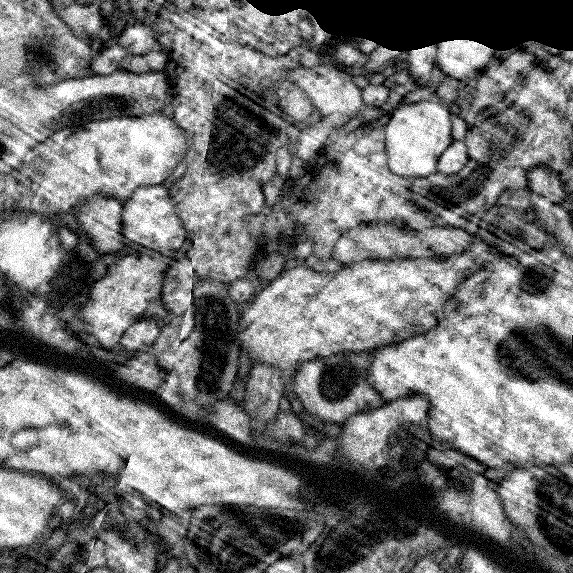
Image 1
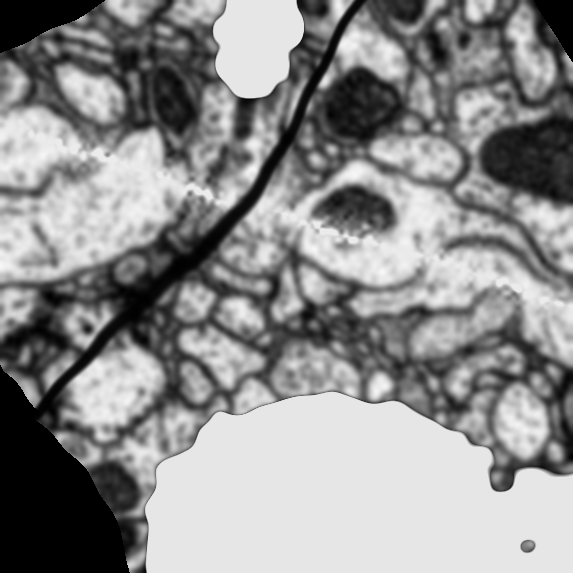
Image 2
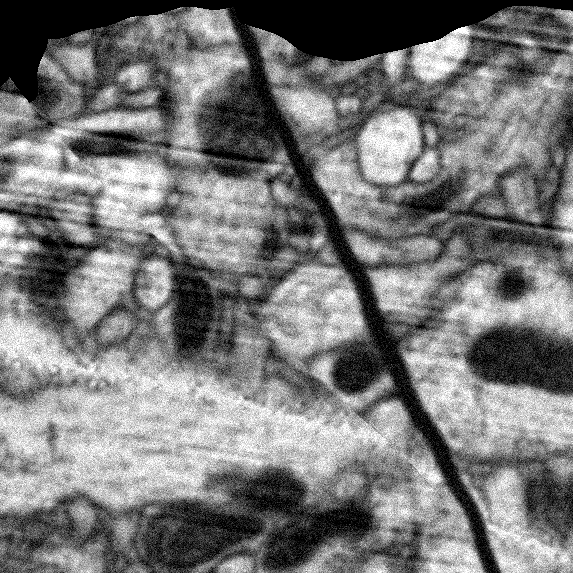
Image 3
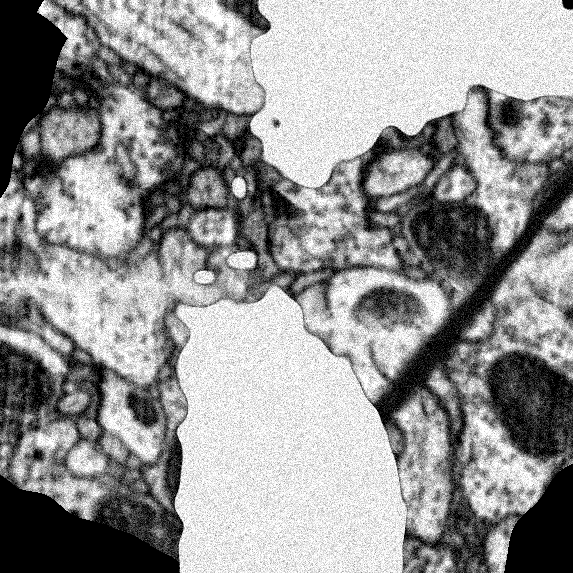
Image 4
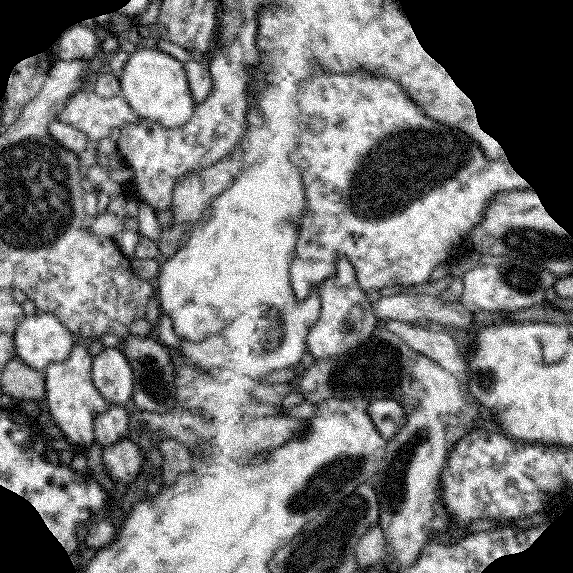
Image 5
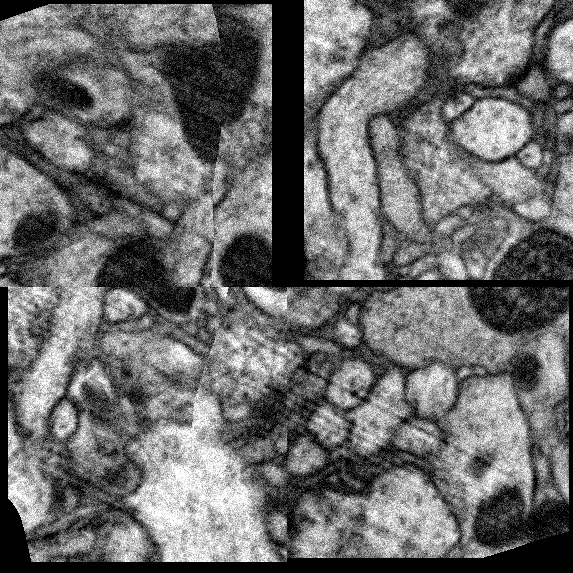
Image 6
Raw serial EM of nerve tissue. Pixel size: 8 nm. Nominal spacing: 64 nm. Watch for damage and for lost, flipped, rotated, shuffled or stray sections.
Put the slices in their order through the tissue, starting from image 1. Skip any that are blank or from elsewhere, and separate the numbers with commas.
1, 3, 5, 6, 4, 2

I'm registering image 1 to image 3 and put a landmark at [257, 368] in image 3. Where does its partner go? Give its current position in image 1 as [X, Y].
[273, 403]

